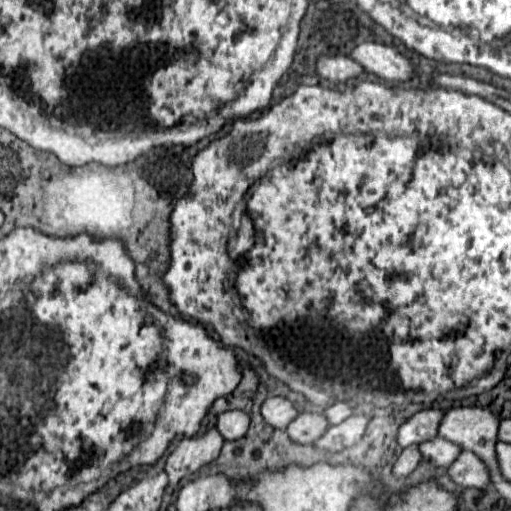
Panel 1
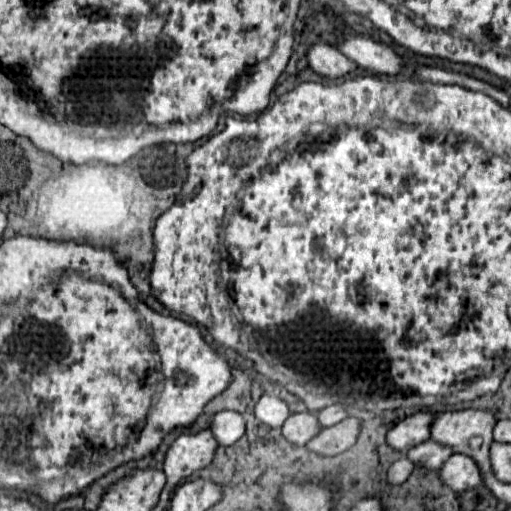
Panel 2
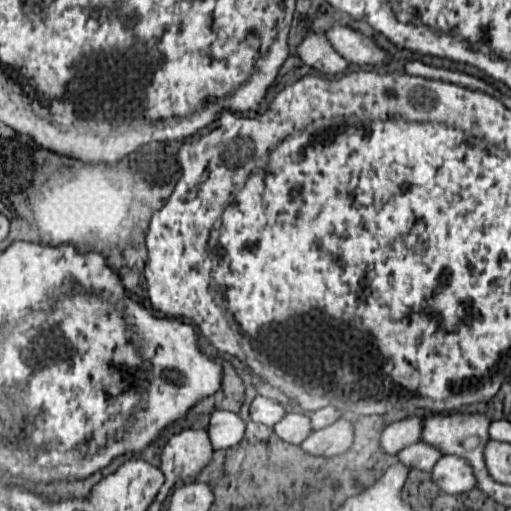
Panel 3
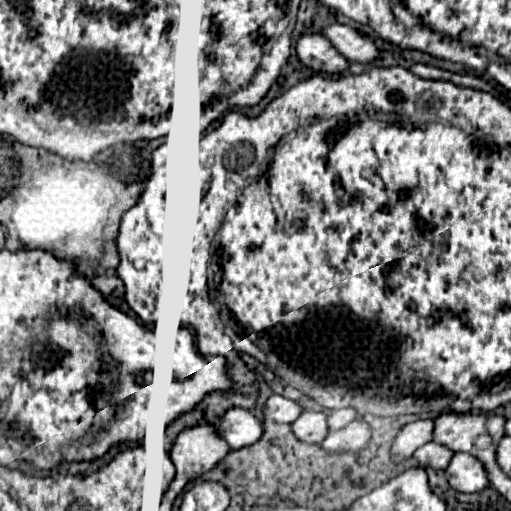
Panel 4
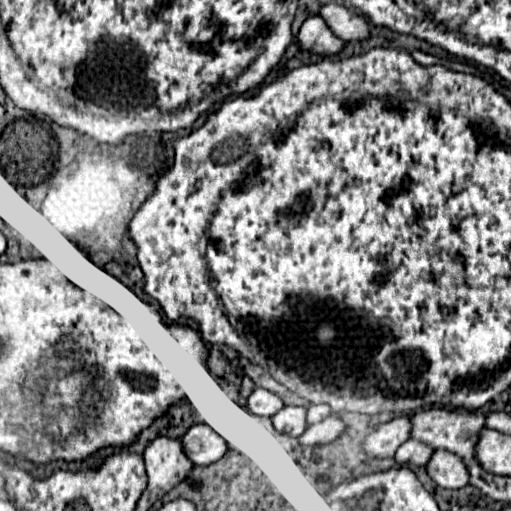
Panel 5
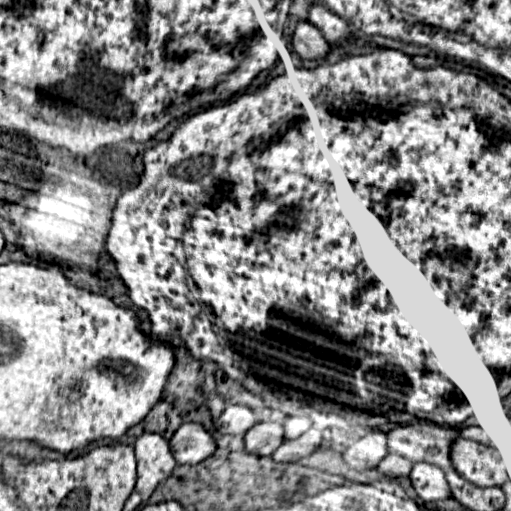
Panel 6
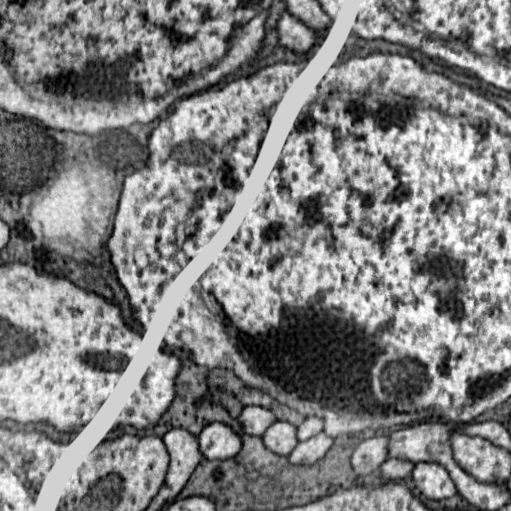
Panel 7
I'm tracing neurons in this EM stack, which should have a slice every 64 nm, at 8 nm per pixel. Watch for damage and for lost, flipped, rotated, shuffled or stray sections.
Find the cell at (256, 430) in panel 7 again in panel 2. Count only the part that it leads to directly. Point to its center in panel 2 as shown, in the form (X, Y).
(269, 410)

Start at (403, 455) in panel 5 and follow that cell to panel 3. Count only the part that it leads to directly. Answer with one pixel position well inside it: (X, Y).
(421, 457)

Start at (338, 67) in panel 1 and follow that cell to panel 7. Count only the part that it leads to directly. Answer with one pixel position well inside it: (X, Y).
(295, 35)

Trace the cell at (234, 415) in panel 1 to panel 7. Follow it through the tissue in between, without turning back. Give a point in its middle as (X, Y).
(220, 442)

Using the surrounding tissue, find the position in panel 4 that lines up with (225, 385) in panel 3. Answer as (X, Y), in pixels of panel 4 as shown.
(244, 382)

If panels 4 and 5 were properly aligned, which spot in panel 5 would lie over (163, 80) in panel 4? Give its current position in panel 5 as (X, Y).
(183, 75)

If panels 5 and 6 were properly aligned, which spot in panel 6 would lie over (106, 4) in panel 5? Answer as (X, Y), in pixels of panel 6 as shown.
(84, 20)

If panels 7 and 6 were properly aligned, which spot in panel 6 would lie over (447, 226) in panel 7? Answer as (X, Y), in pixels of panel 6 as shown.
(451, 214)

